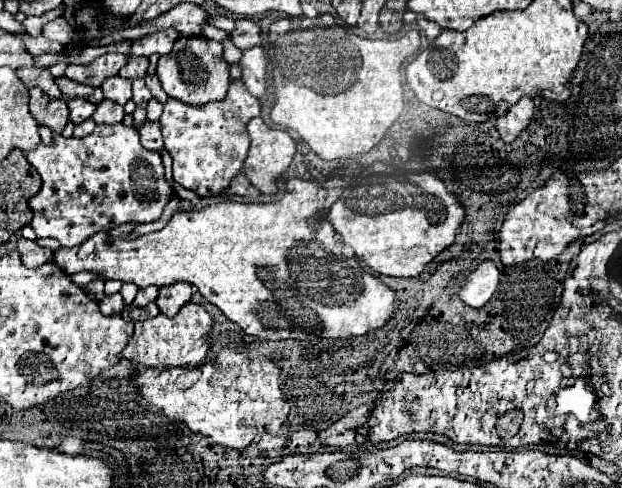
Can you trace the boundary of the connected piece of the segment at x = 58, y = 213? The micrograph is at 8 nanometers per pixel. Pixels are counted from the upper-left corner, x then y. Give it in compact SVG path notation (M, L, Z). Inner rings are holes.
M123 124L97 126L87 138L63 138L55 134L55 146L41 144L37 150L27 152L27 160L41 174L43 186L31 198L33 210L31 228L39 238L55 238L65 248L83 244L87 238L101 230L111 230L127 222L155 222L161 218L165 204L171 200L173 190L163 178L163 162L159 154L149 154L139 142L139 132Z

